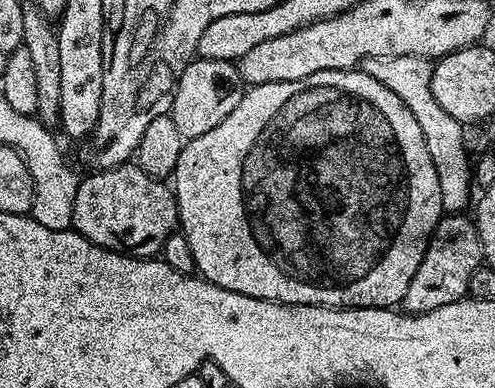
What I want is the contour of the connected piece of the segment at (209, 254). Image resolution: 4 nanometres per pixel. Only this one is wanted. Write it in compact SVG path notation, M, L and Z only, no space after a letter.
M361 68L352 70L321 70L304 80L292 80L280 84L260 84L251 86L243 93L240 104L212 128L212 132L204 132L204 136L196 136L189 139L183 145L180 152L180 160L176 164L172 175L172 189L174 198L178 202L178 226L180 233L186 237L188 248L192 252L194 270L207 282L216 284L225 290L240 292L244 296L252 296L269 302L283 302L285 306L336 306L339 308L353 308L356 306L380 306L383 308L394 308L401 303L404 292L408 292L408 284L412 284L412 276L416 276L416 268L420 268L420 260L426 251L426 245L430 243L430 235L438 226L439 218L443 217L444 211L440 200L440 180L436 176L436 164L432 164L432 156L428 156L428 148L424 144L424 132L420 132L420 124L416 124L416 116L408 112L404 100L392 92L392 88L384 88L380 80L372 80Z

